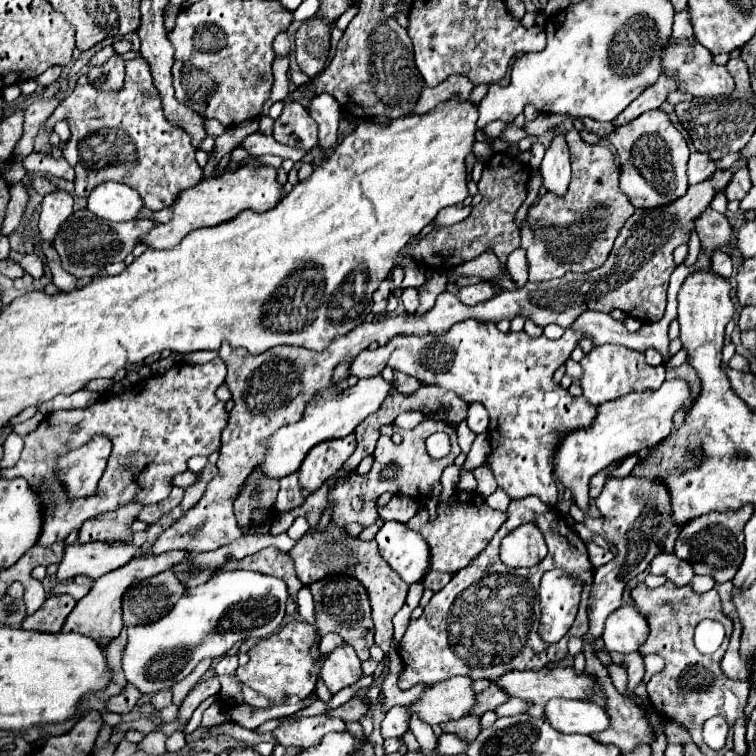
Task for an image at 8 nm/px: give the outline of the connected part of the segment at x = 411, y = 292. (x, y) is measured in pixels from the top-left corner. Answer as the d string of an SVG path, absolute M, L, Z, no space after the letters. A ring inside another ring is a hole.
M403 289L401 301L403 301L407 313L415 313L419 307L419 291L417 289Z

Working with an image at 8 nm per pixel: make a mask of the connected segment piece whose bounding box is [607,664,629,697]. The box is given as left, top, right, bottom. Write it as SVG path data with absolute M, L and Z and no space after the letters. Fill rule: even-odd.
M611 664L607 667L611 679L613 679L613 685L627 697L627 669L616 664Z

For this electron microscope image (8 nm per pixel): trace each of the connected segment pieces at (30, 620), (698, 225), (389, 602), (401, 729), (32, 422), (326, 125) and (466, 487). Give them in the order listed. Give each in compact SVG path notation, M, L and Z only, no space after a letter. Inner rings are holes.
M59 595L59 597L49 597L43 607L35 611L35 615L25 617L23 627L25 629L35 629L43 633L59 633L69 611L77 605L77 601L71 595Z
M707 207L703 215L699 215L699 219L695 221L695 231L699 233L701 245L707 255L713 255L721 245L729 245L731 241L731 227L727 217L711 207Z
M329 523L327 531L305 535L305 539L299 539L295 547L289 551L289 555L295 561L297 577L305 583L311 585L319 579L325 579L327 575L351 575L357 577L359 583L367 589L371 609L373 609L373 623L375 623L375 645L381 647L385 653L391 649L391 639L393 639L393 615L403 607L405 597L407 597L407 585L395 571L391 571L391 565L379 555L379 549L375 547L375 541L361 541L359 537L349 535L343 527L337 527Z
M393 707L381 725L381 735L389 737L403 737L409 731L409 713L407 707Z
M37 411L31 419L27 419L27 421L23 421L23 423L19 423L19 425L15 425L13 427L13 433L17 433L17 435L21 435L21 437L25 437L25 435L29 435L39 423L43 421L43 413L41 411Z
M321 93L309 101L307 109L319 125L319 145L333 147L337 143L337 123L343 117L337 99L333 99L327 93Z
M471 471L463 473L461 475L459 483L457 485L458 491L475 491L477 487L477 481Z

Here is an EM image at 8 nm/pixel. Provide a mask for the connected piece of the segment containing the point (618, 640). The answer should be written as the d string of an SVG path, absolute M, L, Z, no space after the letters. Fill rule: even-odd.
M619 607L605 621L603 641L609 653L637 651L647 641L647 619L643 619L637 607Z

